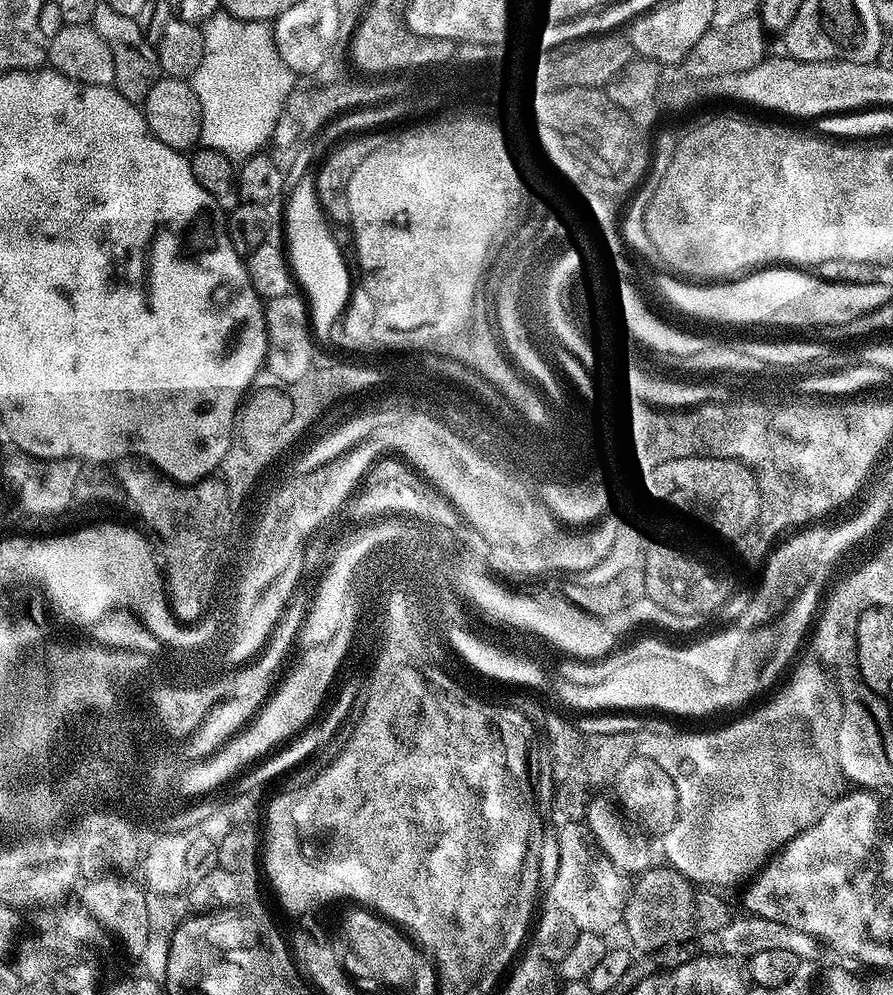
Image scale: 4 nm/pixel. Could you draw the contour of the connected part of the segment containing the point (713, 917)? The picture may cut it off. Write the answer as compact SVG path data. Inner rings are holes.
M653 866L647 872L639 873L628 894L622 932L628 935L627 943L640 954L656 954L661 948L671 944L684 944L687 940L695 940L697 936L710 934L710 930L718 930L718 926L726 926L726 922L730 919L730 911L728 912L727 906L724 905L723 898L712 893L715 891L693 884L671 866L663 867Z

